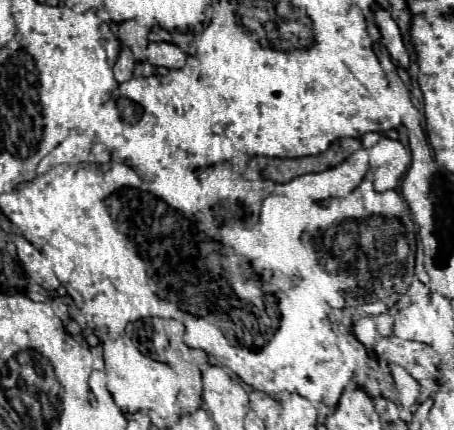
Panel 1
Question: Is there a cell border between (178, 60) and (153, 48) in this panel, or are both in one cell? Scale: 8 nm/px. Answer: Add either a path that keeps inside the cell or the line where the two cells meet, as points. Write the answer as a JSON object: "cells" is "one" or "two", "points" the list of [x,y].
{"cells":"one","points":[[162,61]]}

